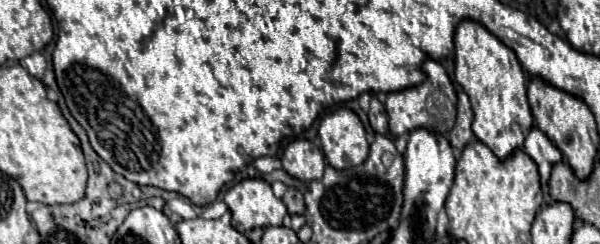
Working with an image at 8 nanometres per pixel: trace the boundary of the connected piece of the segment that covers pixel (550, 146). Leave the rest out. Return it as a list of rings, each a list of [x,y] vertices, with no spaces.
[[[537,126],[531,128],[529,136],[525,138],[523,150],[535,160],[535,164],[539,166],[539,174],[541,174],[541,184],[547,186],[551,168],[555,166],[555,162],[563,160],[561,150],[557,150],[557,146],[553,144],[553,140],[549,140]]]

